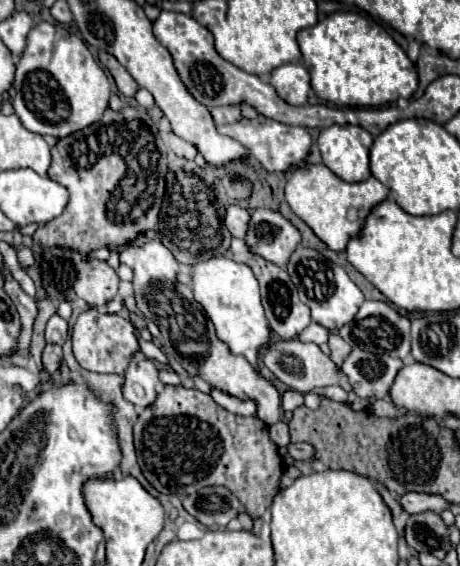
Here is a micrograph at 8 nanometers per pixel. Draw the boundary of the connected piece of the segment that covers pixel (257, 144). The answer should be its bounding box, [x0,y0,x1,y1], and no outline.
[218,114,312,172]

